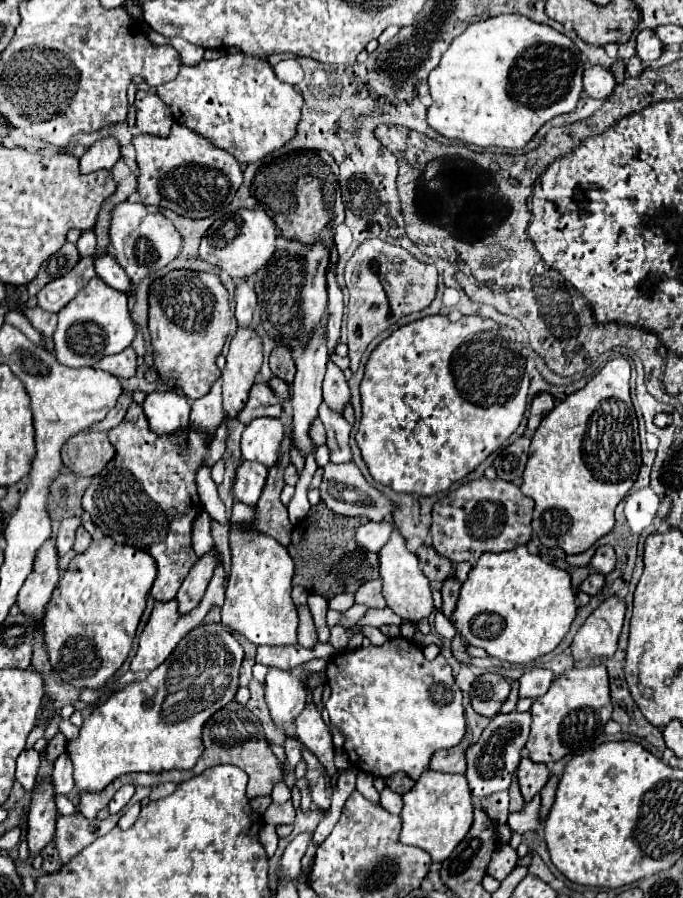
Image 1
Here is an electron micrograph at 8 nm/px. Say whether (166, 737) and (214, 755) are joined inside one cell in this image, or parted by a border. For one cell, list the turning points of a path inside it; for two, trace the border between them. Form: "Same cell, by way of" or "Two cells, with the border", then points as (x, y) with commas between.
Two cells, with the border (149, 773), (159, 774), (163, 771), (175, 769), (191, 770), (195, 767), (200, 756), (204, 753), (203, 729), (207, 721), (215, 713)

